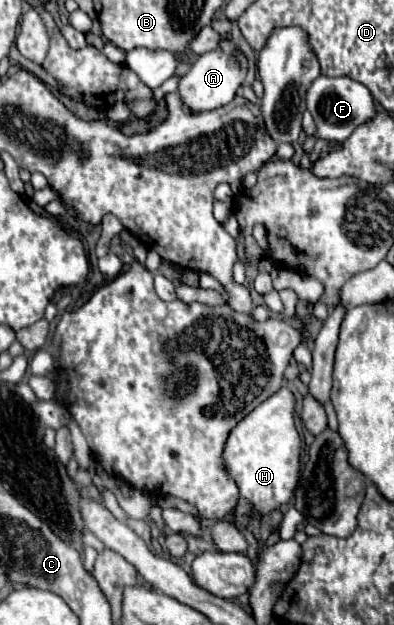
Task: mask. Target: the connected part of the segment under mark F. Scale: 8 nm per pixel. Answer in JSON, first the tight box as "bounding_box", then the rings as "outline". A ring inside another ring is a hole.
{"bounding_box":[307,76,377,142],"outline":[[[319,76],[311,84],[311,90],[307,92],[307,110],[311,112],[315,126],[317,126],[315,138],[339,140],[339,142],[347,140],[357,126],[371,122],[377,114],[373,94],[367,90],[367,86],[355,82],[347,76],[339,76],[339,78]]]}

